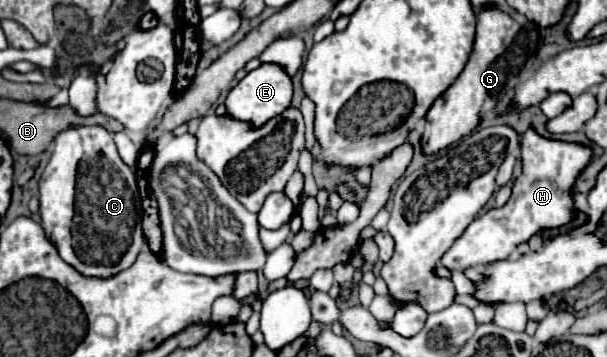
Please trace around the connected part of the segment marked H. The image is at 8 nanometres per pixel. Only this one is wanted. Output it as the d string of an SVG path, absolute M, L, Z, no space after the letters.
M529 129L523 135L521 157L523 173L517 177L513 185L511 199L501 209L493 209L477 217L463 231L463 235L455 239L451 249L441 257L441 265L445 265L447 269L463 271L471 265L485 265L497 259L505 259L515 251L519 243L529 241L531 235L547 227L561 227L573 219L571 185L579 171L585 169L591 157L591 149L563 141L549 141L539 137L533 129Z

